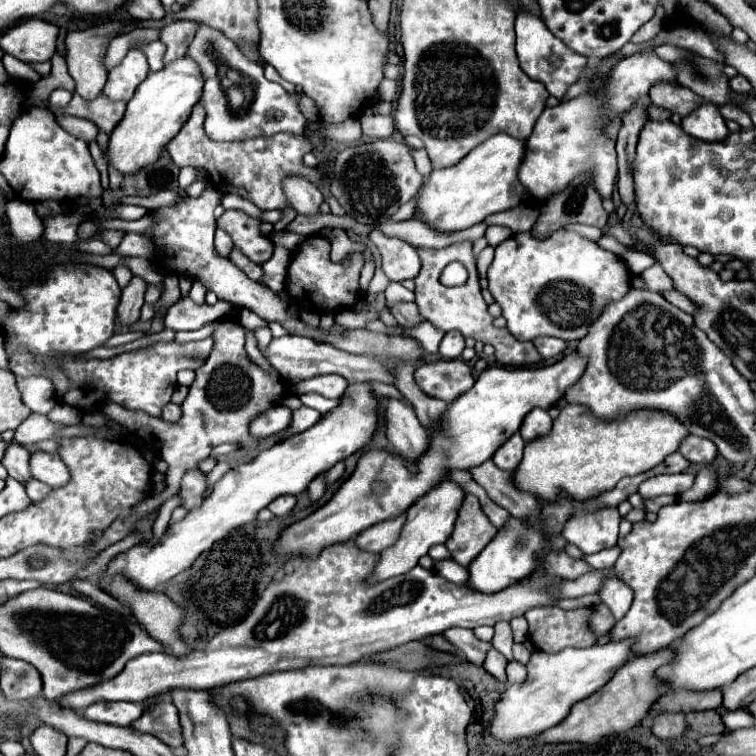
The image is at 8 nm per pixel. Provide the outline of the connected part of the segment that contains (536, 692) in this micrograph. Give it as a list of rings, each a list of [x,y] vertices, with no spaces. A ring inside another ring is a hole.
[[[634,639],[612,641],[606,645],[594,645],[590,649],[566,647],[560,653],[548,655],[534,651],[528,661],[528,679],[520,685],[508,685],[502,699],[496,703],[494,719],[490,721],[490,733],[496,739],[516,739],[526,735],[538,735],[554,725],[558,725],[570,713],[572,705],[590,697],[600,687],[604,687],[614,673],[628,663],[632,657]]]

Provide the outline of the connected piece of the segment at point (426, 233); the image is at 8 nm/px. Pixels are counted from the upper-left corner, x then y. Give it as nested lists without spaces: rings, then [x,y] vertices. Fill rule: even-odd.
[[[408,219],[408,221],[400,221],[400,223],[386,221],[386,223],[372,223],[371,225],[374,229],[382,231],[384,235],[398,237],[398,239],[410,243],[410,245],[426,247],[426,249],[442,249],[442,247],[448,247],[452,243],[460,243],[460,241],[466,241],[466,239],[476,241],[488,229],[486,223],[478,223],[478,225],[462,229],[462,231],[442,233],[442,231],[426,225],[420,219]]]

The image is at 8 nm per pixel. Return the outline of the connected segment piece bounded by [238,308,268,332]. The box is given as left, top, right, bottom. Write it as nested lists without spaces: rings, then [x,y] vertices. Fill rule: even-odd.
[[[242,308],[243,310],[238,313],[239,322],[245,328],[254,332],[259,327],[266,327],[268,323],[256,315],[254,312],[249,311],[249,309]]]

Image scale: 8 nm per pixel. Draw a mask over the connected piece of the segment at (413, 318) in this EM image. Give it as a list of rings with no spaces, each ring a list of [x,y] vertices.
[[[400,301],[400,303],[390,305],[390,313],[398,319],[398,323],[402,327],[414,327],[414,325],[418,325],[418,323],[424,321],[418,315],[418,307],[414,303],[406,303],[406,301]]]

